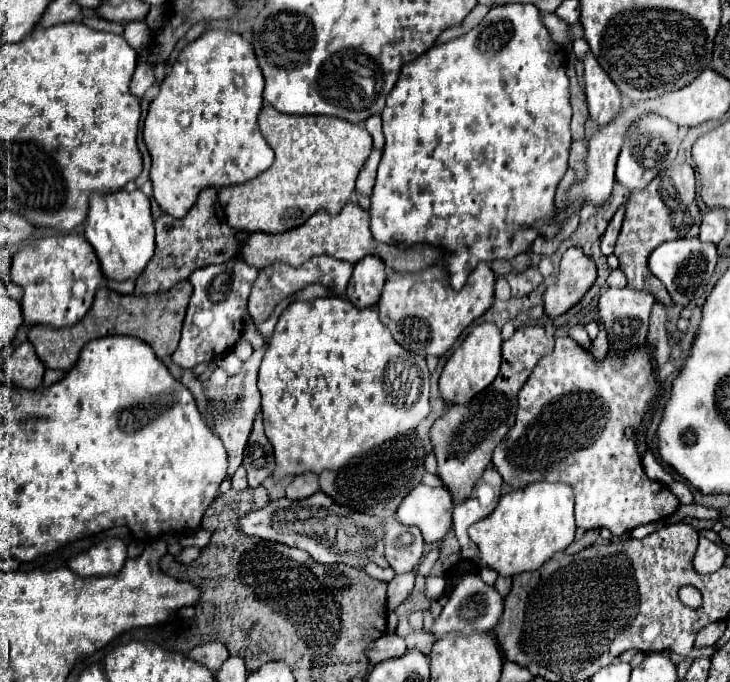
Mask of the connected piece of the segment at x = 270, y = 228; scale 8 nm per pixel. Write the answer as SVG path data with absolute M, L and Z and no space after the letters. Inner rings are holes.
M269 104L259 112L259 128L267 144L277 150L275 162L249 182L219 188L219 204L225 210L227 224L251 234L281 234L305 224L321 208L329 214L339 214L349 202L357 174L373 148L369 132L343 118L281 114Z

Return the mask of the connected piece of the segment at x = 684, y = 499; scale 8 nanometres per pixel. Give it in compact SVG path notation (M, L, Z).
M674 481L673 484L669 484L669 490L677 496L677 500L681 504L691 504L693 502L693 494L691 494L691 490L683 482Z

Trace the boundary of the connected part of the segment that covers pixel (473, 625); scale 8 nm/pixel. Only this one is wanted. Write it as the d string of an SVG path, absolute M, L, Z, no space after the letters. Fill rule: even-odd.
M467 574L451 592L447 604L443 606L441 616L435 620L433 624L433 634L435 638L441 638L449 632L463 632L469 634L473 630L479 632L489 632L495 628L495 624L499 622L499 616L503 614L503 596L493 588L483 584L481 576L477 574Z

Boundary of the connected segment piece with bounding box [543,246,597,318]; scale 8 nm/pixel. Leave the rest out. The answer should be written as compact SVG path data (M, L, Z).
M569 248L561 258L559 272L553 276L553 282L543 294L545 314L549 318L565 314L583 298L583 294L593 286L595 278L597 270L591 256L583 254L581 248Z

